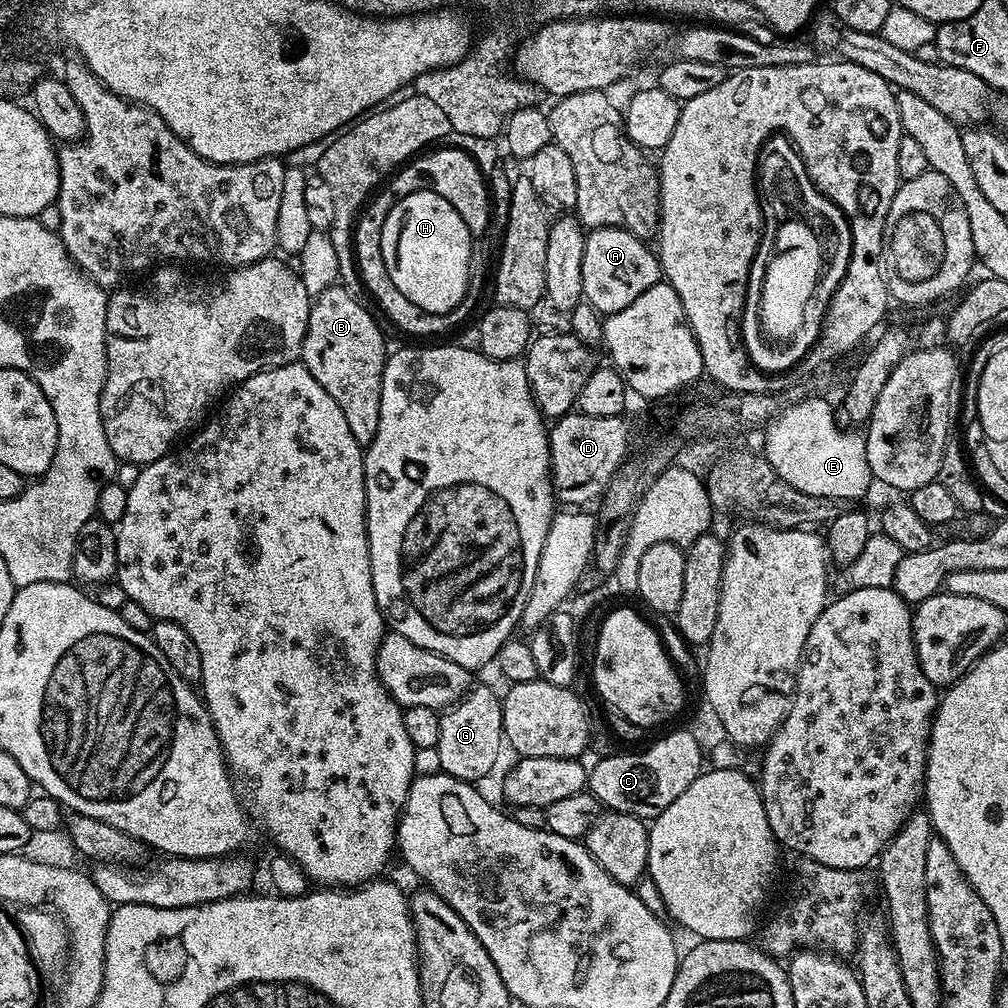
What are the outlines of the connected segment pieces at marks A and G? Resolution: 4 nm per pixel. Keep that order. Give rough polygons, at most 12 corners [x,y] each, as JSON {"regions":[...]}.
{"regions":[[[593,228],[583,299],[626,310],[661,283],[660,257],[625,228]],[[473,687],[441,715],[439,771],[491,774],[505,743],[499,695]]]}

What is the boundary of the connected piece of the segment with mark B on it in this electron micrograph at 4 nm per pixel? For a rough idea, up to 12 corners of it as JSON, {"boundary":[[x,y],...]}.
{"boundary":[[343,286],[300,351],[361,446],[378,434],[384,336]]}

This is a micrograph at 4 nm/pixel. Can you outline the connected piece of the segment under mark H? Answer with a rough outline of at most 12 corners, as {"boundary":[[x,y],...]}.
{"boundary":[[430,190],[382,226],[390,282],[421,312],[465,303],[474,233]]}

